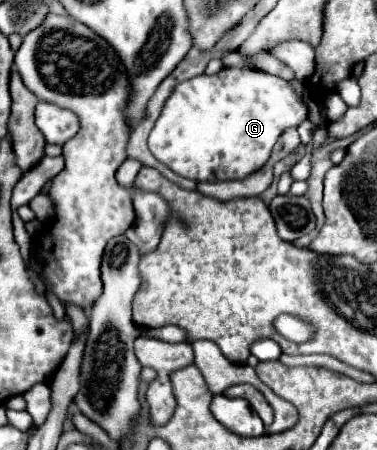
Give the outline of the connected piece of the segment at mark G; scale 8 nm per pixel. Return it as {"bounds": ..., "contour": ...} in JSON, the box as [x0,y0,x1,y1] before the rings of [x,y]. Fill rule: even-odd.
{"bounds":[148,67,306,181],"contour":[[[224,67],[214,75],[200,75],[182,81],[168,97],[148,139],[152,155],[174,173],[194,181],[230,181],[244,179],[258,171],[270,157],[276,139],[288,127],[298,127],[306,119],[306,107],[290,89],[288,81],[262,73],[258,69]]]}

